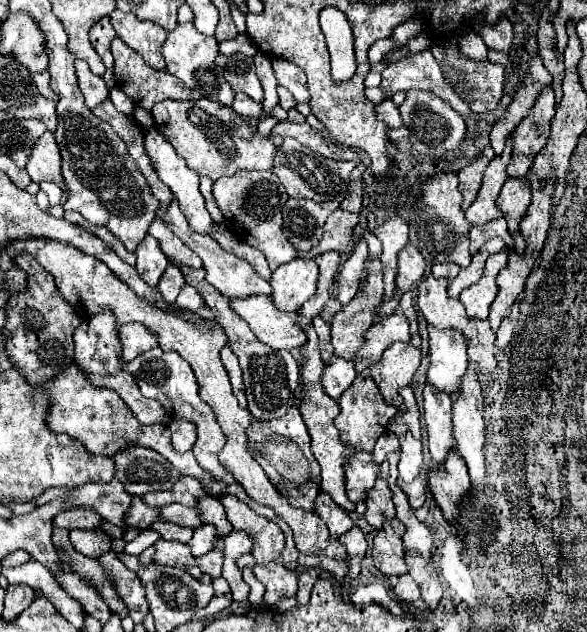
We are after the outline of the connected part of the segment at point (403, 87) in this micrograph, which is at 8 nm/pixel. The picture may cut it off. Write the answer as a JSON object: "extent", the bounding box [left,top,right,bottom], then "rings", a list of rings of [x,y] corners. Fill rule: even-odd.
{"extent":[380,49,472,117],"rings":[[[430,49],[404,57],[392,65],[388,65],[382,71],[382,85],[380,85],[388,97],[392,97],[396,91],[408,91],[408,89],[426,89],[432,91],[436,97],[444,99],[456,113],[462,117],[470,117],[472,109],[470,105],[454,91],[452,85],[448,85],[442,77],[442,71],[430,53]]]}

